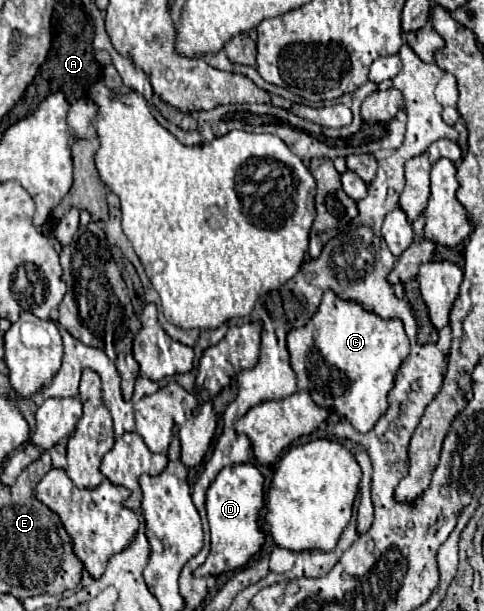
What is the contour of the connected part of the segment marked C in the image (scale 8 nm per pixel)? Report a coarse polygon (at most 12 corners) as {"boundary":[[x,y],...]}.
{"boundary":[[326,290],[288,332],[298,390],[358,432],[388,410],[410,344]]}

